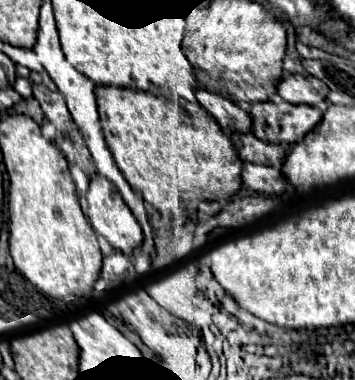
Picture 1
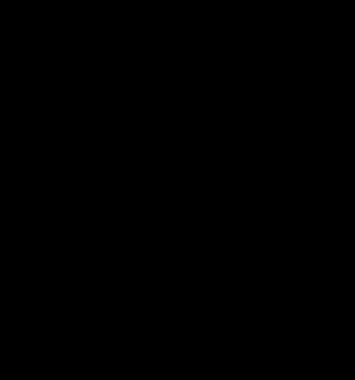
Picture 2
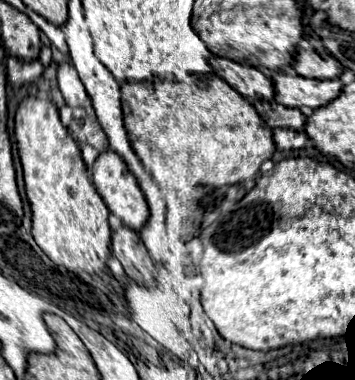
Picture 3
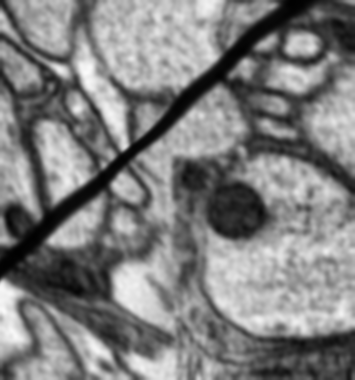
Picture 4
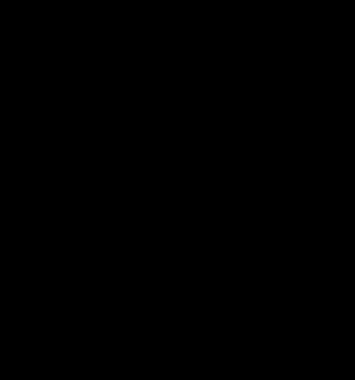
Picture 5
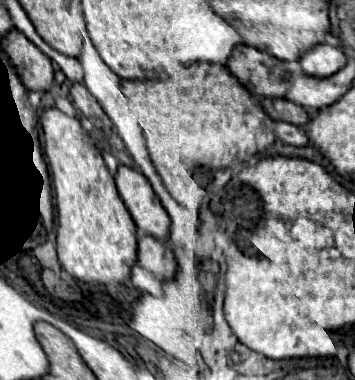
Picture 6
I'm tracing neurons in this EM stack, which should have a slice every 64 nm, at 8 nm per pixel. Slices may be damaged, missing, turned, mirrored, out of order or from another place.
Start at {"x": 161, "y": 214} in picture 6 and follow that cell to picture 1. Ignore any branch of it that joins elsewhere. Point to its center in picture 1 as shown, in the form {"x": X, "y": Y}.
{"x": 107, "y": 212}

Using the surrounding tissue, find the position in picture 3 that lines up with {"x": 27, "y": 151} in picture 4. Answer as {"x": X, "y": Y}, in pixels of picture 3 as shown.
{"x": 12, "y": 145}

